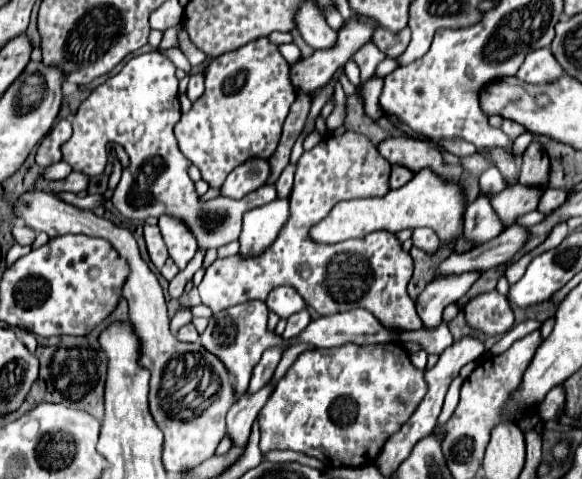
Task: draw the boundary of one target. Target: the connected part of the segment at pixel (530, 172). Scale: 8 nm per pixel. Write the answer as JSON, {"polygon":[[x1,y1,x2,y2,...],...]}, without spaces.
{"polygon":[[532,141,522,155,522,171,518,181,530,181,530,185,542,185,550,175,550,159,542,145]]}

